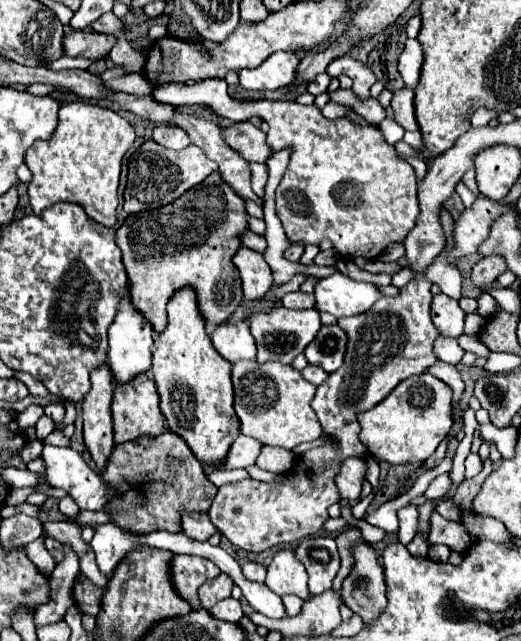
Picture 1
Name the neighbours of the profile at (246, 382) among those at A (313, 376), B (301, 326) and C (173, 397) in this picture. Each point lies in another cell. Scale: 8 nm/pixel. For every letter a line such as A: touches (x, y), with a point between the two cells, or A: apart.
A: touches (306, 379)
B: touches (273, 360)
C: touches (233, 399)

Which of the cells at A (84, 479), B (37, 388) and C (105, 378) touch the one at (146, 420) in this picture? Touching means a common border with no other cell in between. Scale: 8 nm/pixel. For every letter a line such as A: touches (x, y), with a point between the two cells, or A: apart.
A: apart
B: apart
C: touches (111, 415)

